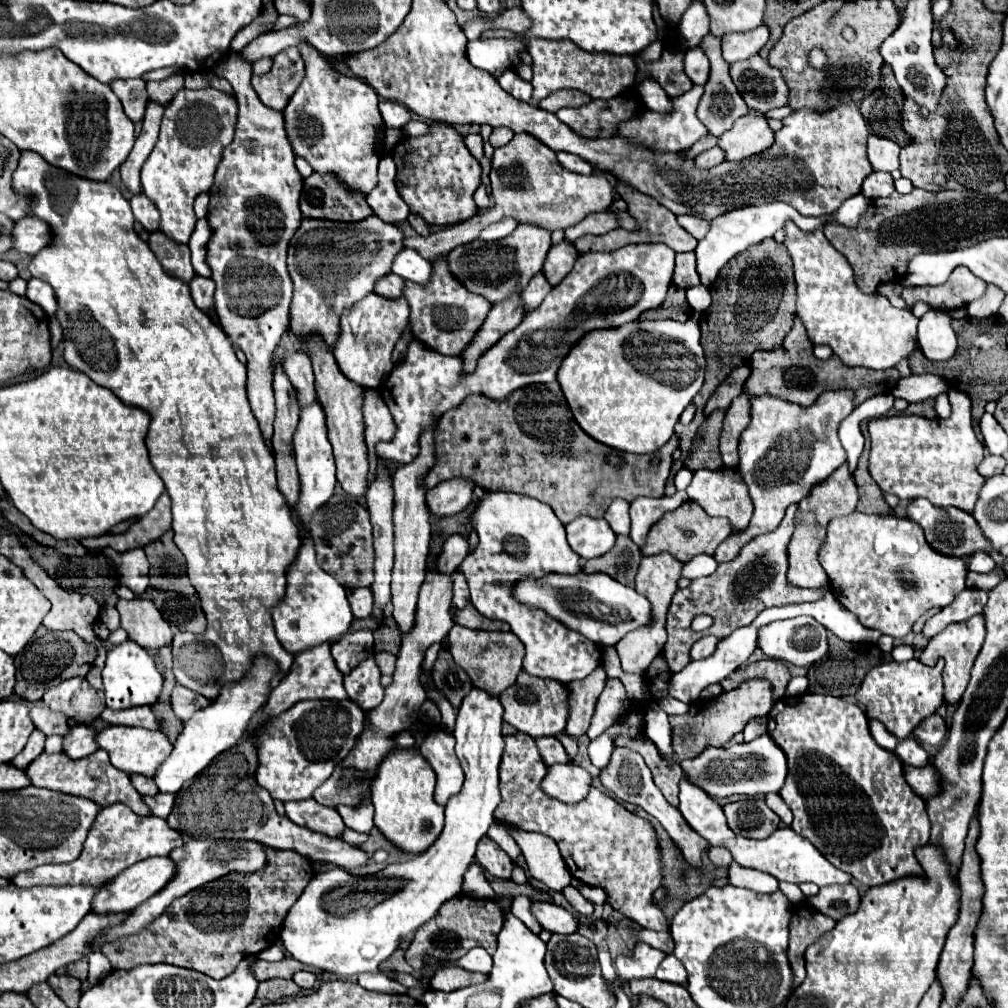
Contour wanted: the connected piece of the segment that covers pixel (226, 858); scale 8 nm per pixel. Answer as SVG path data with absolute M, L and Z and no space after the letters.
M191 838L179 850L173 850L169 856L177 864L175 878L159 894L151 896L151 900L137 906L121 926L109 928L103 936L103 940L97 942L97 946L103 946L105 942L117 940L119 936L129 936L129 934L135 934L135 932L143 930L143 926L147 926L159 914L163 914L163 910L169 906L169 902L173 902L175 898L179 898L179 896L183 896L183 894L187 894L187 892L191 892L191 890L195 890L195 888L199 888L207 882L213 882L213 880L225 876L225 874L231 874L231 872L247 874L247 872L263 870L265 864L267 864L265 846L261 842L253 842L253 840L193 840Z

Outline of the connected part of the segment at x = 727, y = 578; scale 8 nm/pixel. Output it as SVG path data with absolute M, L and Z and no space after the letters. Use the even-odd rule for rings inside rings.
M791 504L787 508L787 514L777 530L765 536L757 536L747 546L743 546L743 550L735 560L727 564L719 564L719 568L711 576L695 578L689 588L683 588L673 596L673 602L667 612L669 638L663 648L663 656L673 672L683 670L691 662L689 650L701 638L701 634L715 634L717 638L725 638L735 628L751 624L757 618L757 614L769 606L783 606L789 602L793 604L817 602L829 592L829 588L819 588L819 590L797 588L797 586L791 586L787 580L787 544L795 530L793 518L795 518L797 506L799 504ZM697 614L709 614L713 618L713 624L705 632L695 632L691 628L691 622Z

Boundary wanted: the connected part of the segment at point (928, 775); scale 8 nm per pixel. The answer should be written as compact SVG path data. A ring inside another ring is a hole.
M931 764L923 768L905 766L905 778L907 778L907 784L915 790L915 794L919 794L923 800L931 798L937 790L937 772Z

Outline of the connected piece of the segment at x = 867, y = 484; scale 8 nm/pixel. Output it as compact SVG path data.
M865 446L865 452L859 456L859 464L857 464L857 470L853 474L853 478L857 482L857 488L859 488L857 512L863 512L863 514L889 514L891 510L883 500L881 488L875 484L875 480L867 472L867 456L869 456L869 446Z

